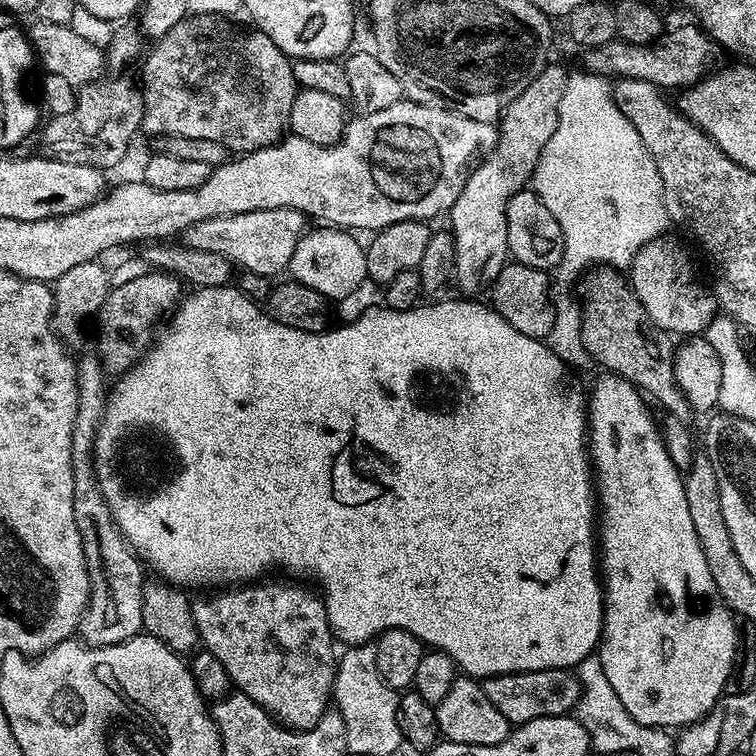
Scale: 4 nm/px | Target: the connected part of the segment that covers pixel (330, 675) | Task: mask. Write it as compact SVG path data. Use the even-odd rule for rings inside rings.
M264 583L232 586L217 591L220 592L217 596L197 599L192 605L192 613L200 644L214 654L222 666L226 666L226 674L230 674L239 692L254 698L254 702L276 717L281 725L293 730L315 728L324 713L329 711L332 687L336 681L338 648L335 648L332 627L328 625L328 612L324 609L323 599L315 591L312 593L296 584Z

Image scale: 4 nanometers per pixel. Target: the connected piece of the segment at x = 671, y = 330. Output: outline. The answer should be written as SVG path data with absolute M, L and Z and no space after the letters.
M657 238L646 242L632 260L630 283L646 314L662 331L680 338L703 333L718 310L715 297L707 287L696 284L696 272L688 252L676 240Z

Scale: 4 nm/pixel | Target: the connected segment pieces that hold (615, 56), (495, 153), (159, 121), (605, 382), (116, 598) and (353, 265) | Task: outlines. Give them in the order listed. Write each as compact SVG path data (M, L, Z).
M684 24L681 28L669 27L663 35L648 44L629 44L624 39L617 38L597 48L589 48L583 53L583 67L597 76L645 80L665 90L690 88L696 81L709 75L713 67L712 59L718 53L716 41L703 28L692 24Z
M549 62L542 74L514 98L514 102L504 110L498 121L496 144L491 152L479 161L468 176L468 182L458 202L450 209L452 225L450 231L456 243L455 283L465 297L476 298L480 291L491 289L509 259L506 242L506 206L514 194L525 191L535 177L538 158L554 135L563 106L563 95L568 86L569 69Z
M189 14L152 44L152 53L148 52L142 60L144 132L148 131L155 138L167 135L210 138L210 142L222 142L222 146L236 154L265 148L285 135L298 91L293 61L281 48L274 46L266 33L259 30L247 32L244 28L235 28L232 23L231 19L215 14Z
M604 374L593 386L592 392L590 388L590 395L586 400L586 447L590 467L594 473L594 487L598 493L598 564L602 569L604 589L604 634L598 645L598 658L602 662L602 670L606 670L610 686L614 686L614 694L618 694L622 706L626 706L626 714L630 714L634 722L642 722L642 726L651 728L679 730L687 728L690 724L699 724L712 711L712 707L719 702L721 696L725 695L736 649L737 617L732 609L724 604L724 599L714 586L714 578L710 578L710 566L706 566L706 554L702 554L698 533L694 530L690 509L686 506L686 490L681 469L680 472L676 469L676 464L664 445L665 437L662 435L661 425L658 420L656 424L647 403L649 404L649 401L635 384L615 374Z
M100 516L98 530L100 530L102 556L98 556L98 562L92 562L96 572L96 584L90 584L88 606L80 619L78 629L79 639L93 648L126 642L130 638L141 635L144 626L142 598L146 579L140 557L128 545L128 539L116 527L114 518Z
M316 226L313 230L305 231L298 242L294 254L290 258L287 271L291 279L299 284L310 286L310 290L318 290L318 294L327 296L329 301L337 302L344 299L352 290L357 290L367 274L367 258L365 245L355 240L351 231L331 226Z

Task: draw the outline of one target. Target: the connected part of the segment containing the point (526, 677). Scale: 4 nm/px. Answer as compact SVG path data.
M562 668L490 676L482 685L487 698L512 726L525 724L534 718L567 716L580 703L579 679L571 671Z

